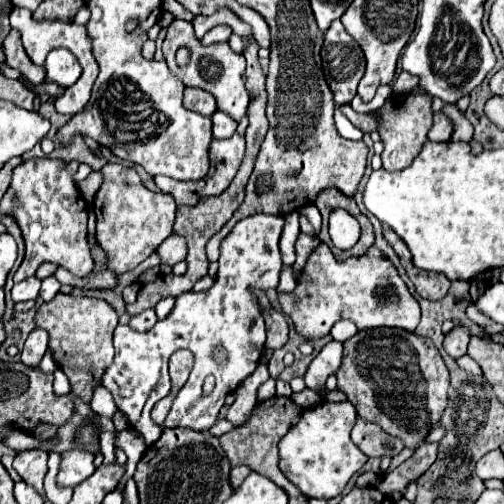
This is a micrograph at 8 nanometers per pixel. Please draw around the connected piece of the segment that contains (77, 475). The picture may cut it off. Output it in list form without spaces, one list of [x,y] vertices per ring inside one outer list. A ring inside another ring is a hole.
[[[71,450],[63,454],[61,474],[57,476],[57,480],[61,486],[77,486],[85,478],[89,478],[93,472],[95,472],[93,454]]]

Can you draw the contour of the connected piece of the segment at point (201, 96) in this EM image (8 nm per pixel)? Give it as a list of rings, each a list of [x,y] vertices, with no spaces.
[[[187,88],[185,94],[183,94],[183,106],[187,110],[199,112],[203,116],[211,116],[217,110],[215,98],[209,92],[201,90],[201,88]]]

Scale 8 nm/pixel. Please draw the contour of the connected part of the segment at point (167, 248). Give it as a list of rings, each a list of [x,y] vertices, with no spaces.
[[[171,234],[171,236],[159,246],[157,254],[161,256],[161,262],[173,266],[173,264],[185,260],[185,256],[187,256],[187,242],[185,242],[185,238],[179,236],[179,234]]]

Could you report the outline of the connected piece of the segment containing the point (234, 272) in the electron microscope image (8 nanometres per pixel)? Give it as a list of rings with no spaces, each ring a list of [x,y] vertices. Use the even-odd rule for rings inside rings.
[[[249,216],[235,224],[231,234],[221,244],[219,272],[215,284],[203,292],[185,292],[175,298],[175,306],[165,320],[159,320],[149,332],[135,332],[129,325],[118,324],[113,335],[115,358],[105,370],[101,384],[111,392],[117,408],[127,414],[129,424],[145,438],[147,446],[159,440],[165,428],[187,426],[193,430],[209,430],[215,424],[217,414],[225,402],[225,396],[233,392],[259,364],[261,350],[265,346],[265,322],[261,318],[260,305],[255,290],[266,292],[276,289],[281,272],[281,252],[277,238],[281,236],[283,218],[281,216]],[[223,346],[227,350],[227,360],[223,364],[213,360],[213,350]],[[189,348],[193,352],[195,364],[189,380],[177,392],[169,416],[159,426],[151,420],[153,406],[171,392],[171,382],[167,374],[169,356],[179,350]],[[215,376],[215,388],[211,394],[203,396],[203,380]]]

